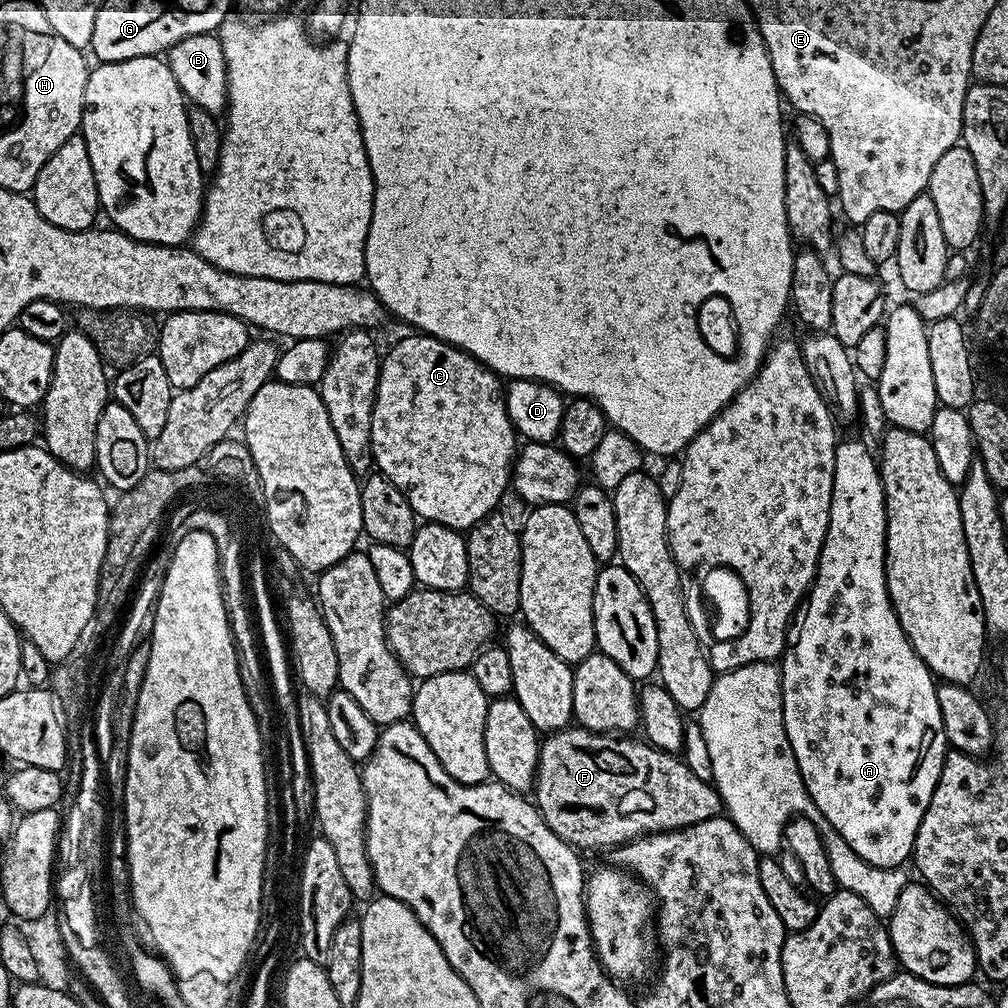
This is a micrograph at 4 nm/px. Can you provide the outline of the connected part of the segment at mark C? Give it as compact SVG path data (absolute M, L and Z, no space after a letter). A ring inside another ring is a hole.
M411 335L405 340L398 341L388 353L385 351L380 362L380 377L376 387L376 401L372 415L372 458L379 475L394 482L394 486L398 486L398 490L402 490L402 494L406 494L406 502L410 502L410 506L416 511L417 517L421 521L429 524L441 524L444 527L457 530L467 530L485 520L487 516L493 515L499 509L496 507L499 506L504 491L507 493L510 488L512 466L518 451L518 437L516 429L510 422L510 414L506 410L505 389L502 387L501 377L497 373L480 363L479 360L469 356L468 353L463 352L462 349L433 336Z

